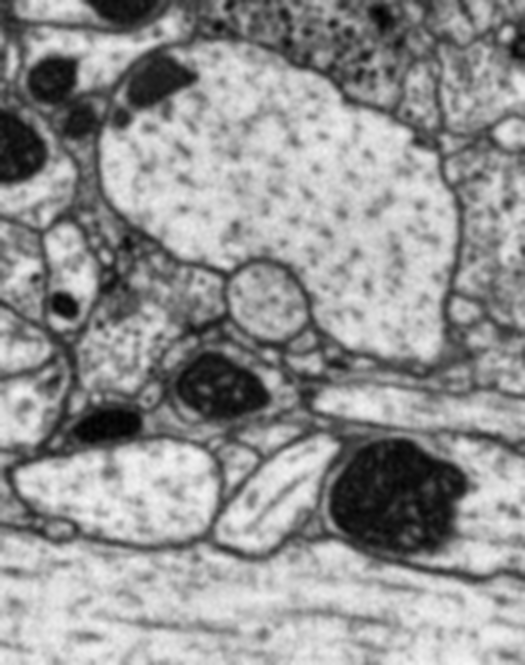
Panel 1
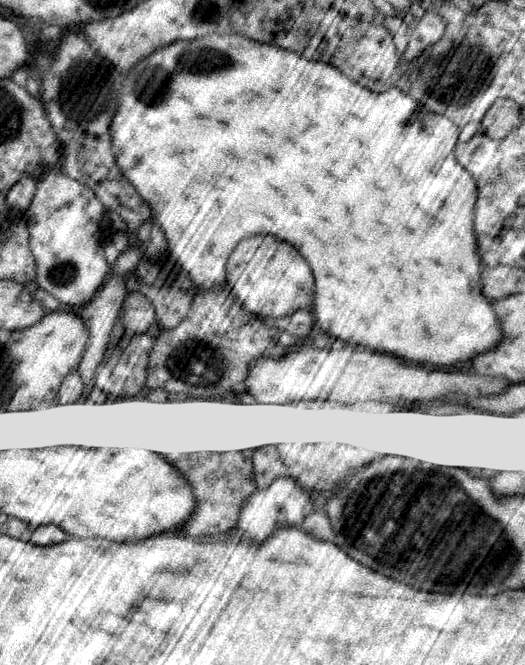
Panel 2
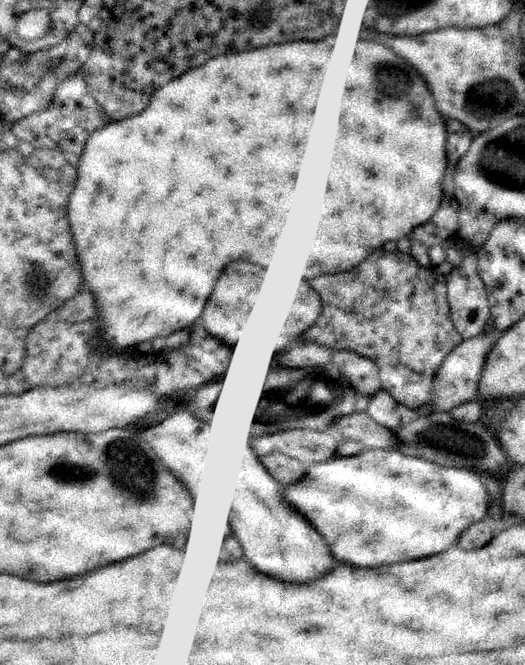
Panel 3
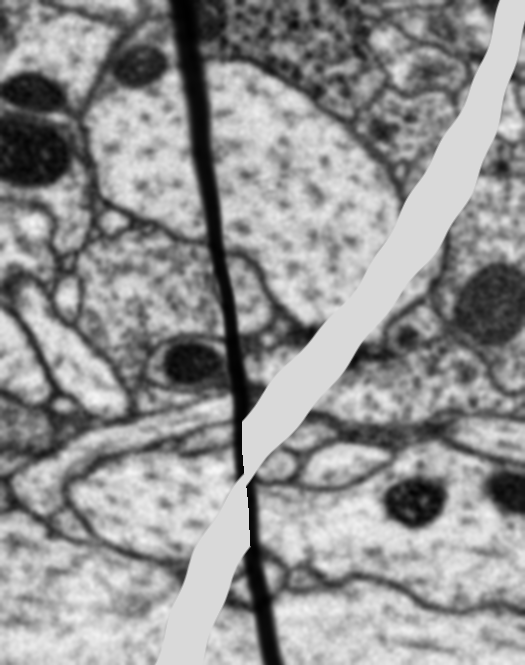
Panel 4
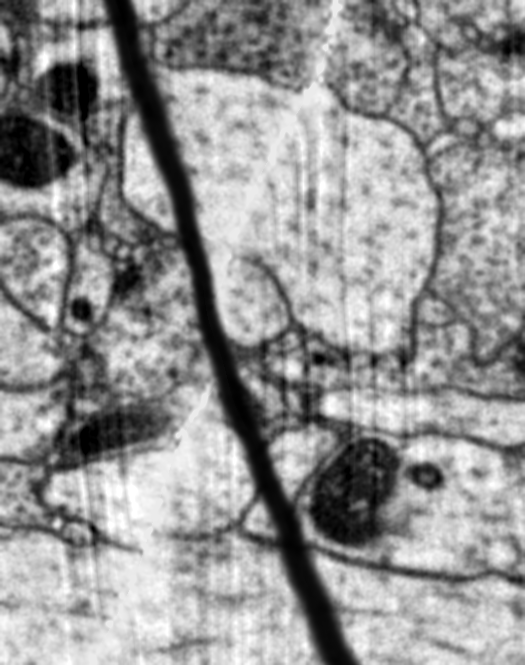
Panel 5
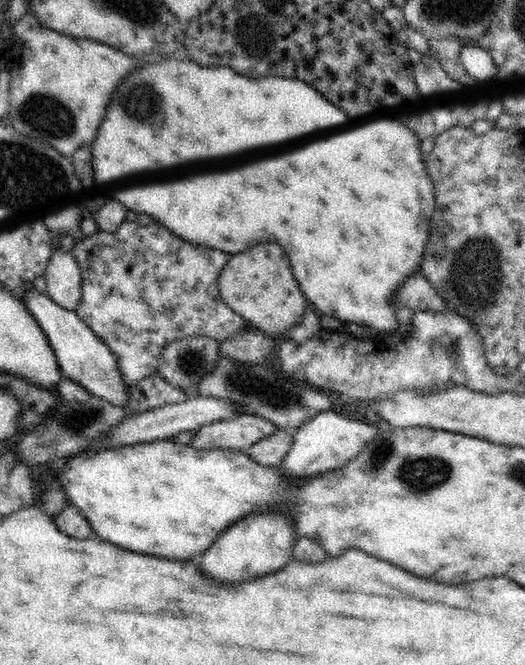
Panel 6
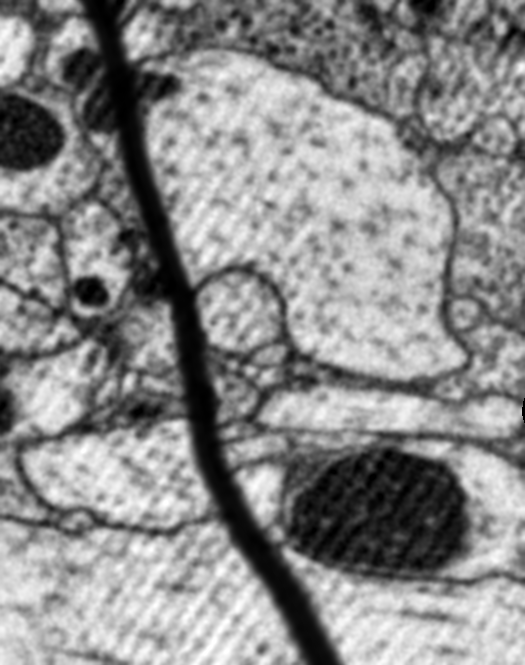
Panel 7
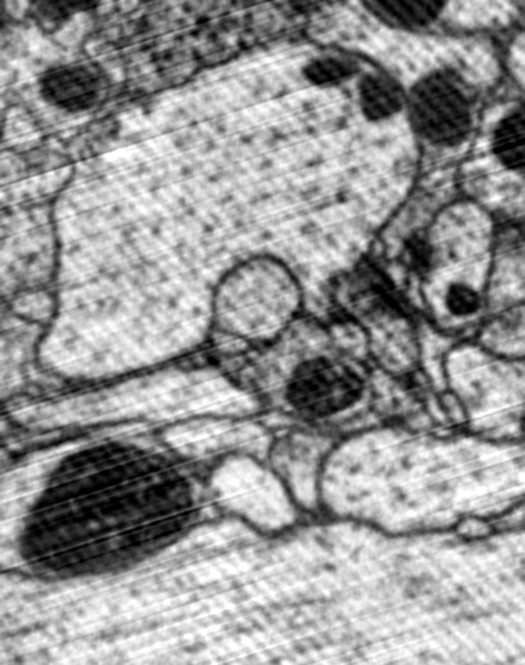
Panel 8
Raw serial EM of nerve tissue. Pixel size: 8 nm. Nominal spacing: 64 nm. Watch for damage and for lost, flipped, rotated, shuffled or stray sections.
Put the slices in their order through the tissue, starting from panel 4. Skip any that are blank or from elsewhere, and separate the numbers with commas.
4, 6, 3, 5, 1, 7, 8, 2

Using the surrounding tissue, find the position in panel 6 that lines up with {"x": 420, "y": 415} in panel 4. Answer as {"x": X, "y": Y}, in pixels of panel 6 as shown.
{"x": 417, "y": 396}

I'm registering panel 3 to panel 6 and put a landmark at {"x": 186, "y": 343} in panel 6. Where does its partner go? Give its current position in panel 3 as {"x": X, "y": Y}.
{"x": 355, "y": 363}

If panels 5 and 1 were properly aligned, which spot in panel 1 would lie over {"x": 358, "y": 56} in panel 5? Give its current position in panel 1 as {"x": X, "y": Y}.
{"x": 367, "y": 62}

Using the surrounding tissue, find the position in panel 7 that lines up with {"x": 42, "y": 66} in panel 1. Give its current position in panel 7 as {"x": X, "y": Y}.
{"x": 70, "y": 55}

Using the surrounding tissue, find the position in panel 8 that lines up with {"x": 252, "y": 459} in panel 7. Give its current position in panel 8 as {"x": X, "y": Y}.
{"x": 236, "y": 445}

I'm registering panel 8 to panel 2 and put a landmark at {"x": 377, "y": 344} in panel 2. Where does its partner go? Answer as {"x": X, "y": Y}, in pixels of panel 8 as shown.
{"x": 147, "y": 362}

